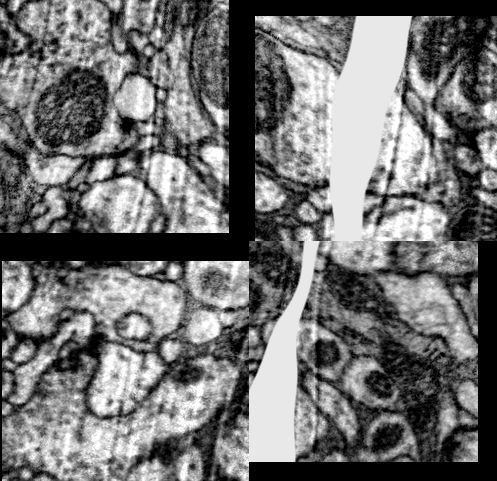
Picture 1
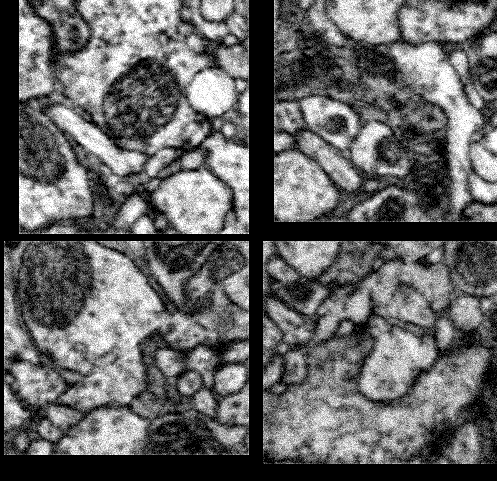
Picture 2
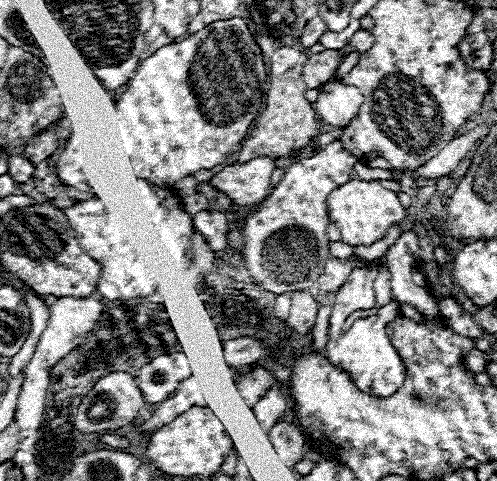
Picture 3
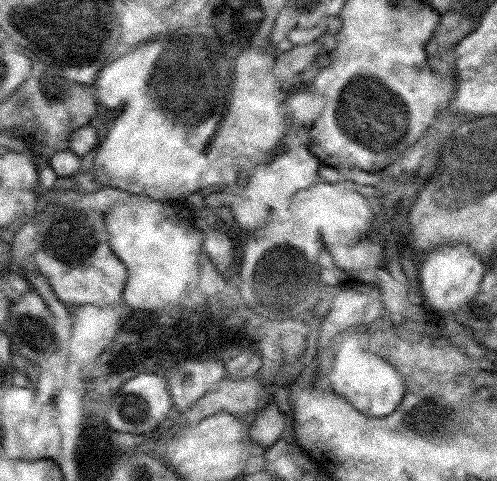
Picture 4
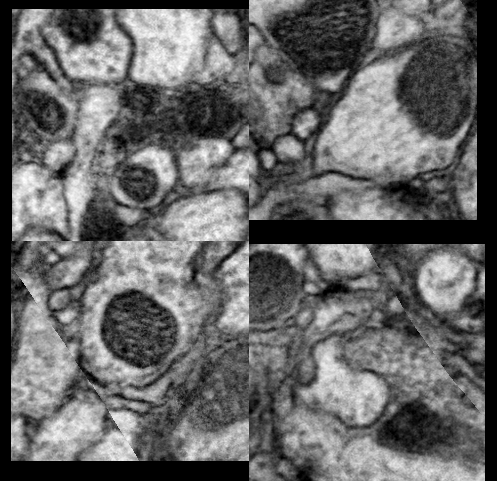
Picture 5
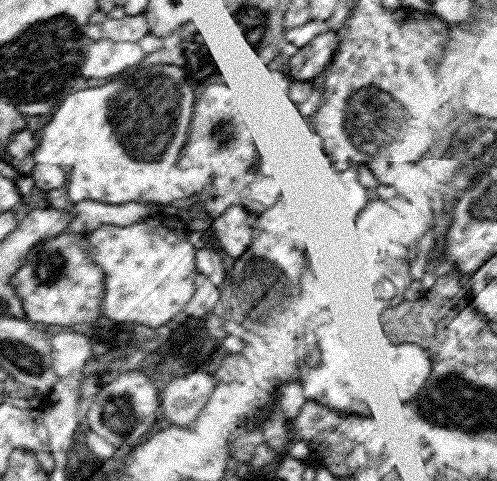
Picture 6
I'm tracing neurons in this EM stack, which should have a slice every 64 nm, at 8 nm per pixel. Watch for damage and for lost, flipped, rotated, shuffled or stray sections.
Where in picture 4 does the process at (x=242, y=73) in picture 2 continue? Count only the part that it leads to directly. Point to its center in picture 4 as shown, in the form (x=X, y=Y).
(x=291, y=62)

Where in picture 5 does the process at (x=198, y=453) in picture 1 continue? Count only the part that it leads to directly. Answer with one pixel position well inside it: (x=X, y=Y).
(x=260, y=470)

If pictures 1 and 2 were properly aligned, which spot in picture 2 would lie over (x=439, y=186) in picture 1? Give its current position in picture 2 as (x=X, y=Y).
(x=142, y=390)

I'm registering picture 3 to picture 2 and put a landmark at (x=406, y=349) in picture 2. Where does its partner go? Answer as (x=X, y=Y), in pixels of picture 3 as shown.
(x=359, y=341)

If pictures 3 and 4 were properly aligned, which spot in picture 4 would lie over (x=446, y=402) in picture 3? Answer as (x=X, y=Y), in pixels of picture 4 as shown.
(x=446, y=420)

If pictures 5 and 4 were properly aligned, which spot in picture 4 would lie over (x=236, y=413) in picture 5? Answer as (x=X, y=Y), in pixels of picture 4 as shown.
(x=468, y=198)

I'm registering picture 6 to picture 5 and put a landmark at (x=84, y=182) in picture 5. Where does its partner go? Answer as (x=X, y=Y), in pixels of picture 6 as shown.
(x=64, y=416)

